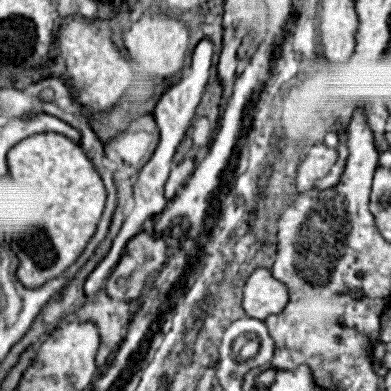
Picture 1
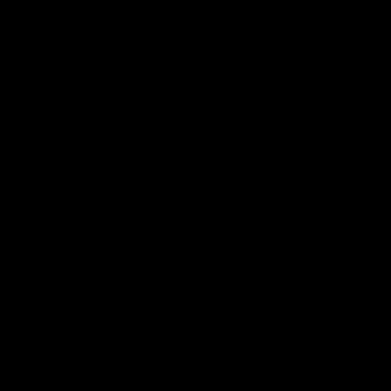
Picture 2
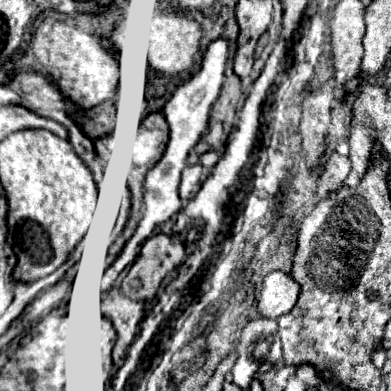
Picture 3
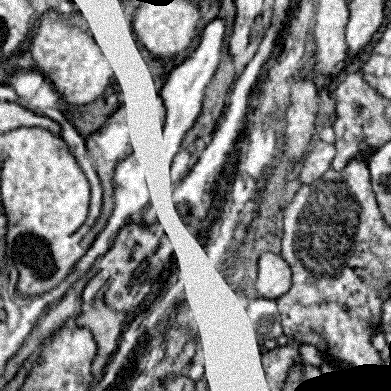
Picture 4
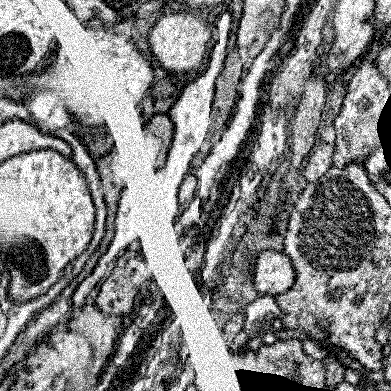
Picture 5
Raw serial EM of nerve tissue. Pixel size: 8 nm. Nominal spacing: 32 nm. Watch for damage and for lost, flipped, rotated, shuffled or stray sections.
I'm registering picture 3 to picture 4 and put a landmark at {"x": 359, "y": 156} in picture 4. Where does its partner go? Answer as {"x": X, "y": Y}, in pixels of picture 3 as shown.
{"x": 374, "y": 172}

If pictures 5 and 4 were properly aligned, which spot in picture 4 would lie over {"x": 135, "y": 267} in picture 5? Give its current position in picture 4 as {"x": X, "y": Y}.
{"x": 138, "y": 239}

